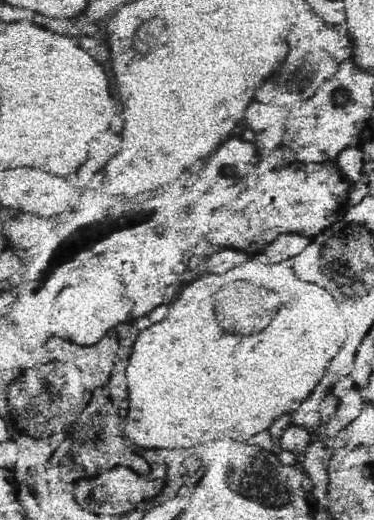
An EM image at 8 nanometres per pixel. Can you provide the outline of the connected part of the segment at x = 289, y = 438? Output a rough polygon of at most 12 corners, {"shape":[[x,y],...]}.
{"shape":[[289,425],[281,437],[285,451],[303,453],[309,433]]}

